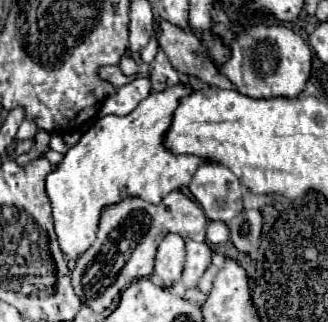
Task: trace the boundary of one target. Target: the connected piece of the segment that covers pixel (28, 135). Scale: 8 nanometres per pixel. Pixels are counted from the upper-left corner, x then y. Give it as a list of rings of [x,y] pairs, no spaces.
[[[26,119],[26,121],[20,125],[20,129],[18,129],[18,133],[16,133],[16,139],[34,139],[34,133],[36,133],[36,123],[30,121],[30,119]]]

